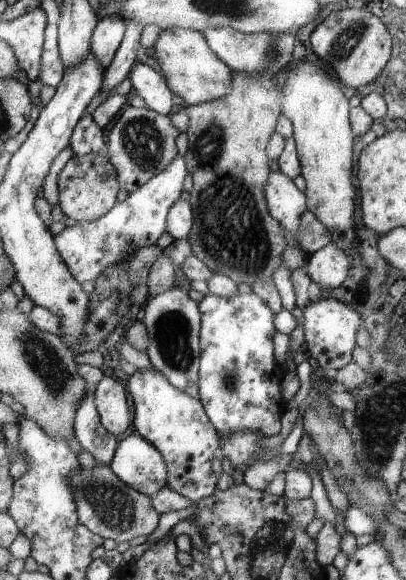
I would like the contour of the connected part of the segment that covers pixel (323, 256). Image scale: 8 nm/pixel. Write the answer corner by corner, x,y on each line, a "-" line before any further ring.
329,242
321,250
309,255
304,270
313,283
322,287
321,291
325,295
333,292
335,288
342,287
351,264
351,257
333,242

